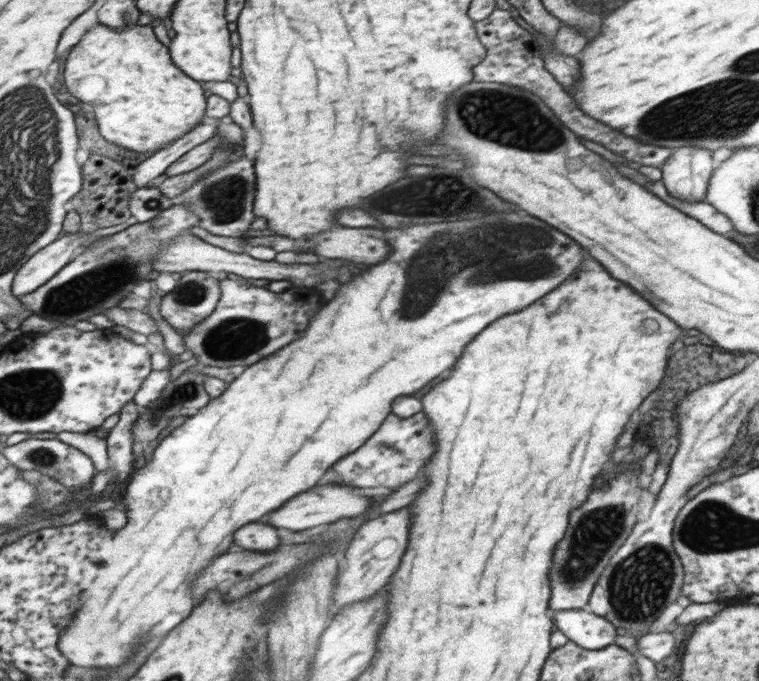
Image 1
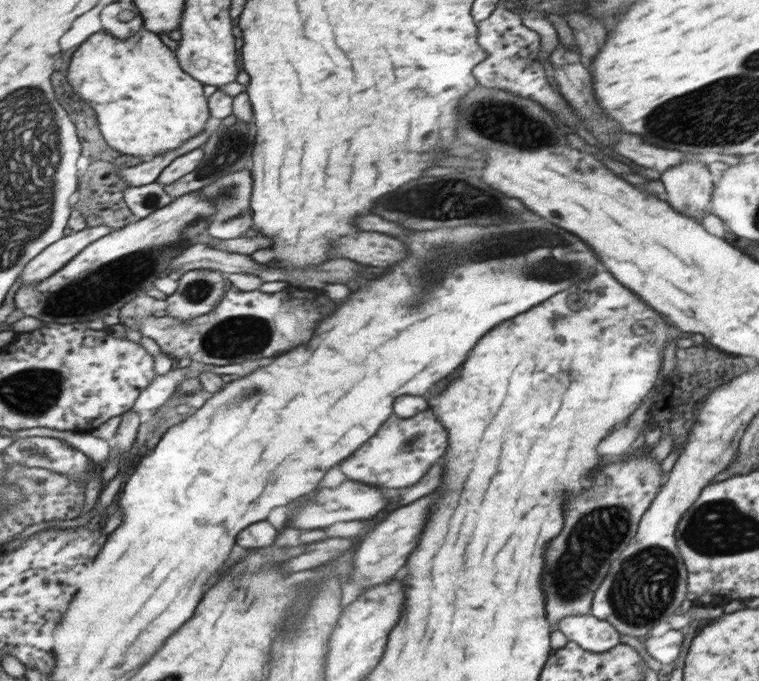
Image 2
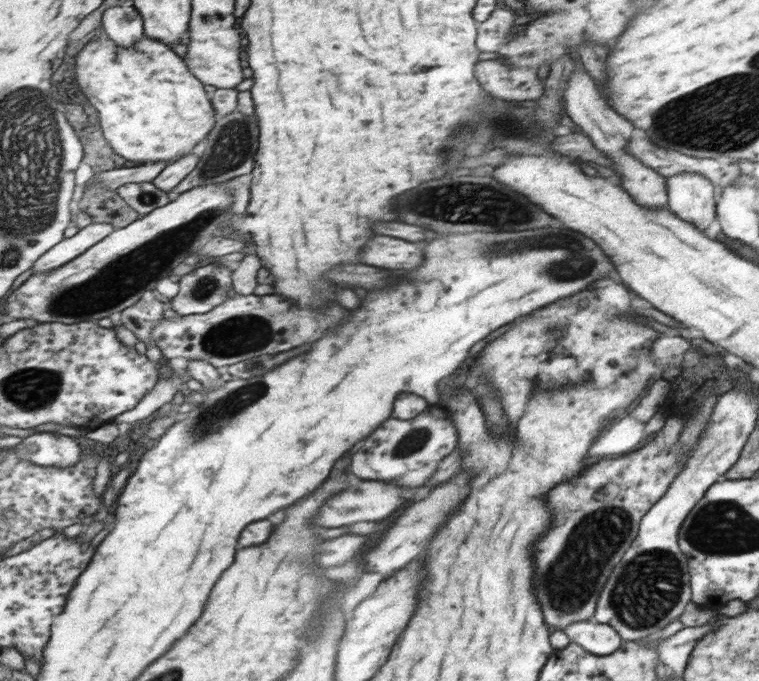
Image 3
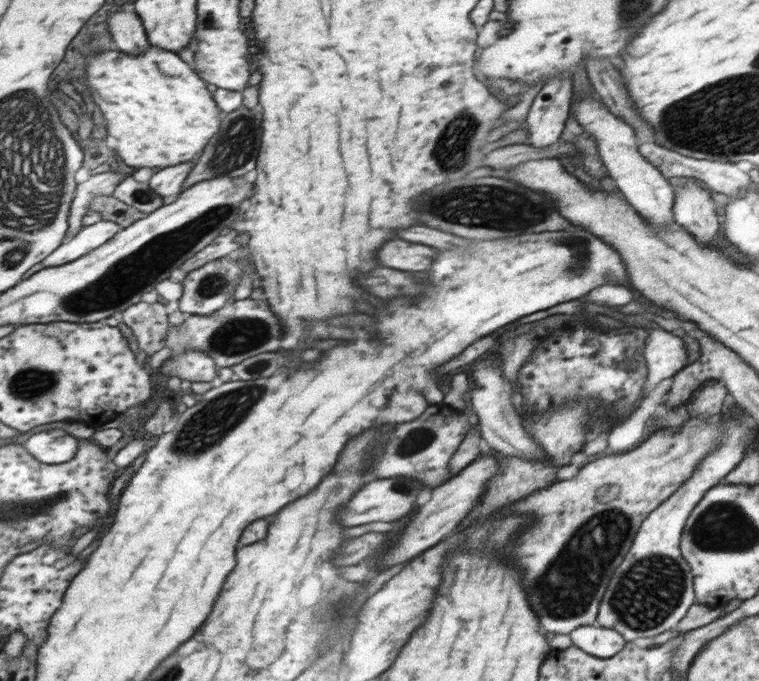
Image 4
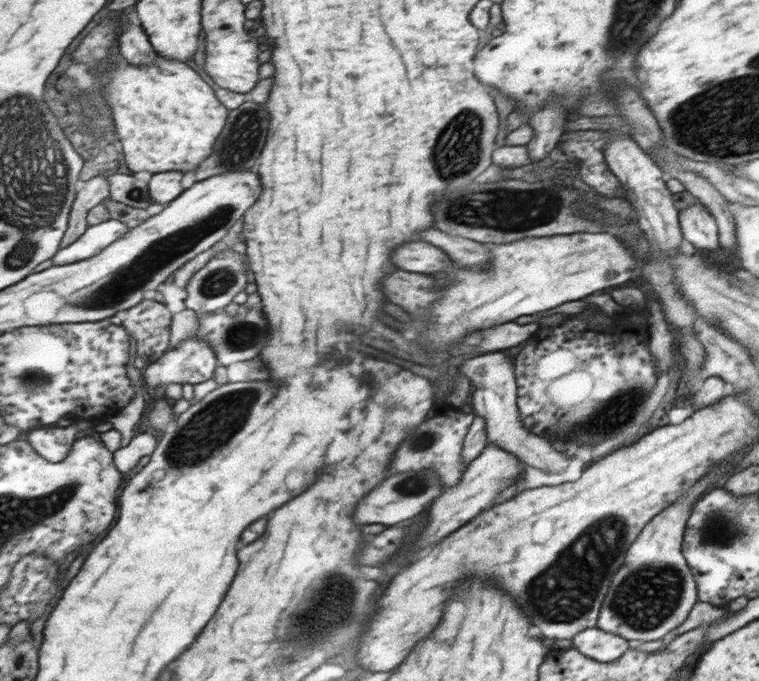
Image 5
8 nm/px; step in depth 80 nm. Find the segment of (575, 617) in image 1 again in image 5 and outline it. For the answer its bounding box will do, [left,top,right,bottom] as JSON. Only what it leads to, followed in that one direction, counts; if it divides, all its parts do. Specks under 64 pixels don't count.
[572,626,630,663]

